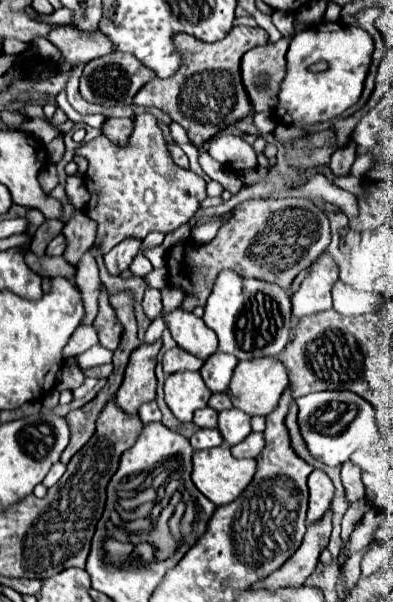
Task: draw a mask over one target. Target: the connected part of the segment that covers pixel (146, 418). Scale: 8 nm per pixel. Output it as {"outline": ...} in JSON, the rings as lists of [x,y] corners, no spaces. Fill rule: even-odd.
{"outline":[[[150,402],[150,404],[144,404],[138,412],[142,424],[150,424],[150,422],[160,422],[162,418],[162,412],[158,410],[158,404],[156,402]]]}

